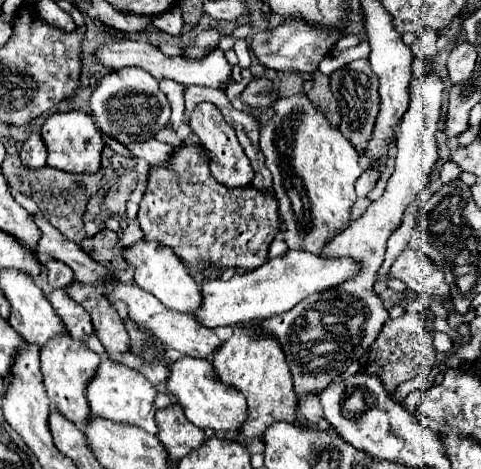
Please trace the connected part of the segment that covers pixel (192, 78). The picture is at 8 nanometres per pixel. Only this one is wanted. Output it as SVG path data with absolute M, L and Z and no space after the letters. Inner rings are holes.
M107 42L105 46L97 48L97 60L103 66L109 68L125 68L125 66L141 66L143 70L147 70L151 76L155 76L157 80L161 78L171 78L183 86L209 86L209 88L217 88L217 90L227 90L227 86L231 84L231 64L225 60L223 52L217 48L211 54L207 54L201 60L191 60L187 56L167 56L163 54L157 46L153 44L145 44L145 42Z

